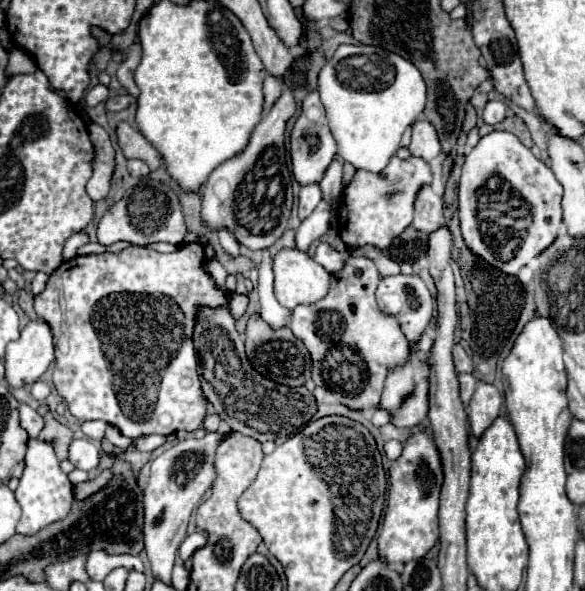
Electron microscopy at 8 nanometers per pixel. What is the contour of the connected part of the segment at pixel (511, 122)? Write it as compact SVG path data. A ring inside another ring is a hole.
M507 117L507 119L503 119L503 121L497 123L497 125L481 125L479 135L483 137L483 135L487 135L487 133L491 133L491 131L509 131L509 133L515 133L515 135L519 137L519 141L523 141L523 145L527 145L527 147L533 145L531 135L529 135L529 129L527 129L527 125L523 123L523 119L519 119L519 117Z

